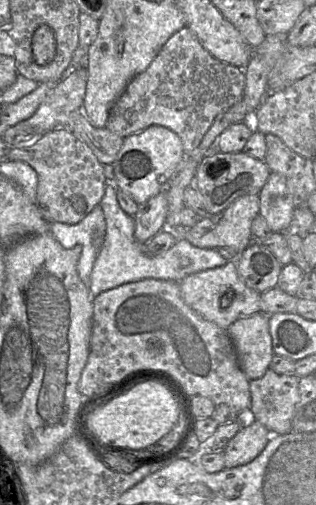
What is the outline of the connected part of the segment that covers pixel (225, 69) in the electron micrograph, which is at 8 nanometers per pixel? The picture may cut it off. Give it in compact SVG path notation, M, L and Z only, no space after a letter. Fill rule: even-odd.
M186 25L167 40L148 68L129 82L112 106L106 128L125 138L151 125L164 126L180 137L184 153L188 154L198 148L216 116L243 99L244 89L244 69L213 57Z

